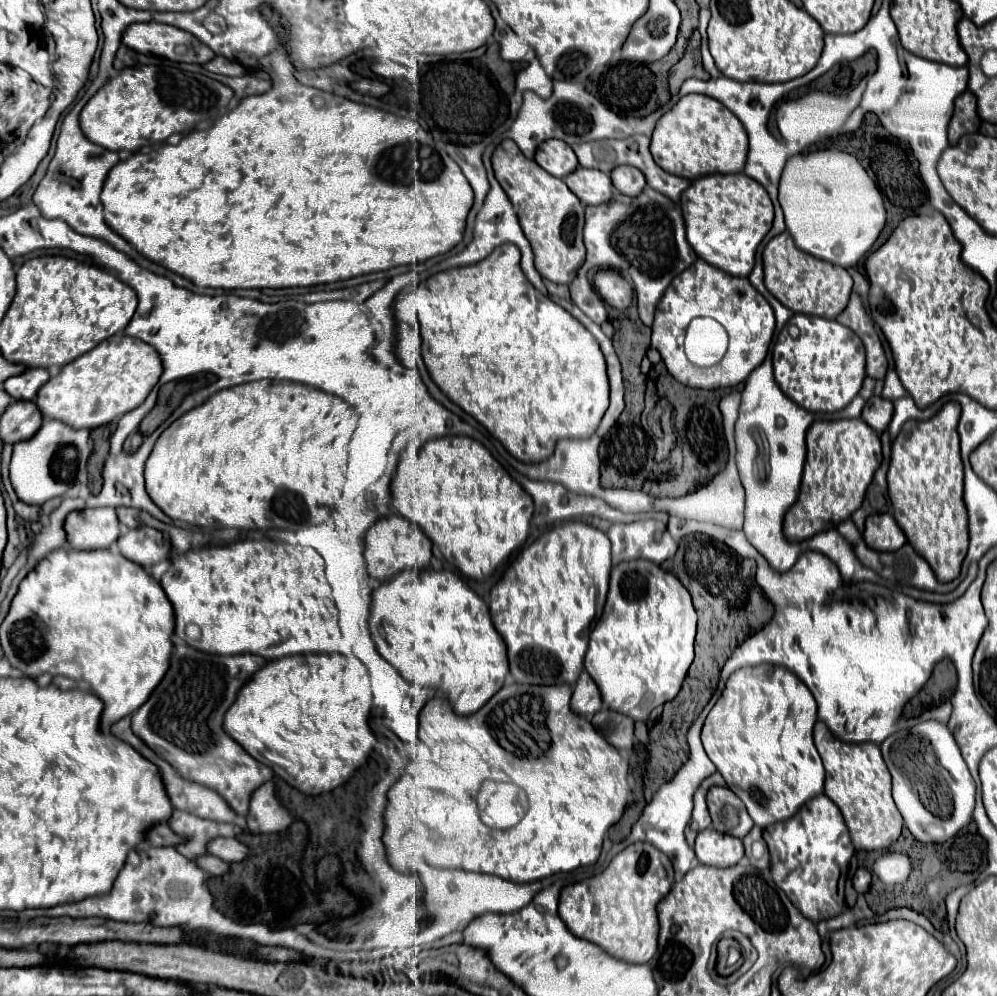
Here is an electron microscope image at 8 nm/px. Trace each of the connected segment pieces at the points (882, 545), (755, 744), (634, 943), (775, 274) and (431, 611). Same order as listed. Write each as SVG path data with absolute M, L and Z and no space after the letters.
M873 514L865 522L865 542L879 552L895 552L907 540L891 514Z
M771 664L749 666L733 672L725 684L719 702L709 712L701 732L705 752L725 778L727 788L741 798L749 816L759 828L791 818L807 800L811 800L811 796L823 792L825 770L813 744L815 720L817 704L809 688L797 676L793 676L793 672Z
M647 842L631 844L601 874L565 886L559 898L559 916L575 936L601 946L607 954L631 964L645 964L657 952L657 904L673 882L673 864L663 852Z
M783 232L775 236L763 250L763 270L765 270L765 286L767 290L789 310L797 314L835 318L849 302L853 278L841 266L831 262L823 262L793 244L793 238Z
M403 570L395 578L373 590L369 628L377 652L393 664L409 682L443 690L459 714L477 712L491 696L495 696L509 672L507 646L495 630L489 606L451 570Z

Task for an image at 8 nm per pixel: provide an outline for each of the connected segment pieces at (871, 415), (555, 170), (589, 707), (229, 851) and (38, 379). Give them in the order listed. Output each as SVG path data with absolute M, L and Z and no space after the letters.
M873 396L865 402L865 408L863 408L863 420L875 430L875 432L885 432L889 422L891 422L891 416L893 416L893 402L887 400L887 398L881 398L881 396Z
M545 140L537 148L535 162L557 178L565 178L579 164L573 148L569 144L565 144L563 140Z
M581 672L577 684L575 684L575 692L571 698L571 708L581 714L591 718L593 714L599 712L601 708L601 694L597 684L591 680L591 676L587 672Z
M215 838L213 842L209 842L209 852L231 864L231 862L245 860L249 854L249 848L241 844L237 838Z
M27 368L23 374L5 380L3 388L15 400L33 400L37 390L47 380L49 380L49 372L45 368Z

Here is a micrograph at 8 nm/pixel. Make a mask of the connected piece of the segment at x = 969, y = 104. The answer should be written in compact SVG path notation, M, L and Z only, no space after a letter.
M967 90L955 102L955 112L949 124L949 142L957 144L963 134L977 132L981 118L977 114L977 98Z

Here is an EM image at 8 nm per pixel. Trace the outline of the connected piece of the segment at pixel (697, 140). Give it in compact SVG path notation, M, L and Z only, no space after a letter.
M705 94L683 96L655 126L651 138L651 154L655 162L671 174L695 180L703 174L743 172L749 150L747 132L741 120L721 102Z

